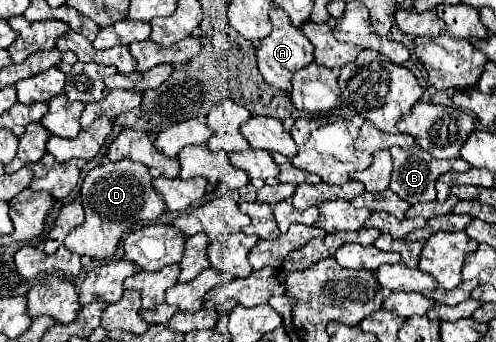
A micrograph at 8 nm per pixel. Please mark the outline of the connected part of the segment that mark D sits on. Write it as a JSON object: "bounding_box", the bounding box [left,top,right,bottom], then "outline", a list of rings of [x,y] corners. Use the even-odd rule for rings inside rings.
{"bounding_box":[65,159,165,259],"outline":[[[129,159],[91,169],[81,185],[81,201],[85,223],[65,237],[65,247],[77,255],[89,255],[93,259],[113,257],[123,233],[155,221],[165,211],[163,197],[151,187],[149,169]]]}

